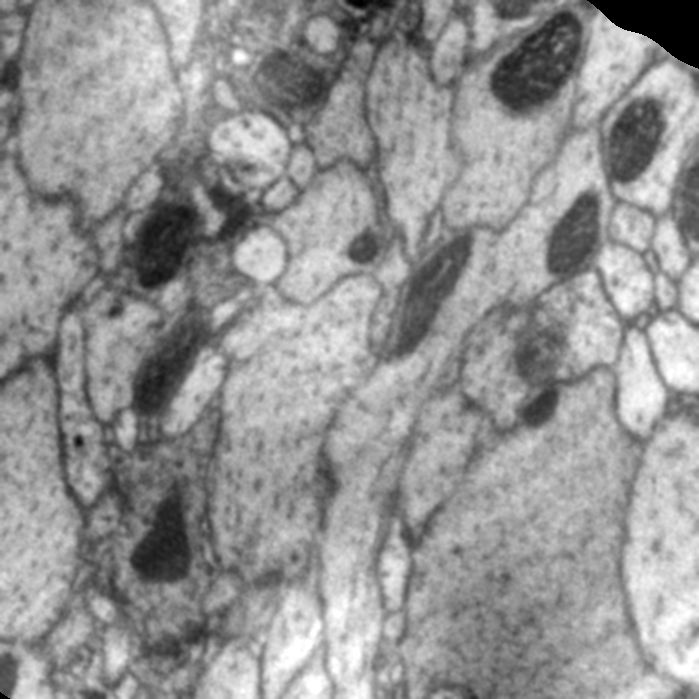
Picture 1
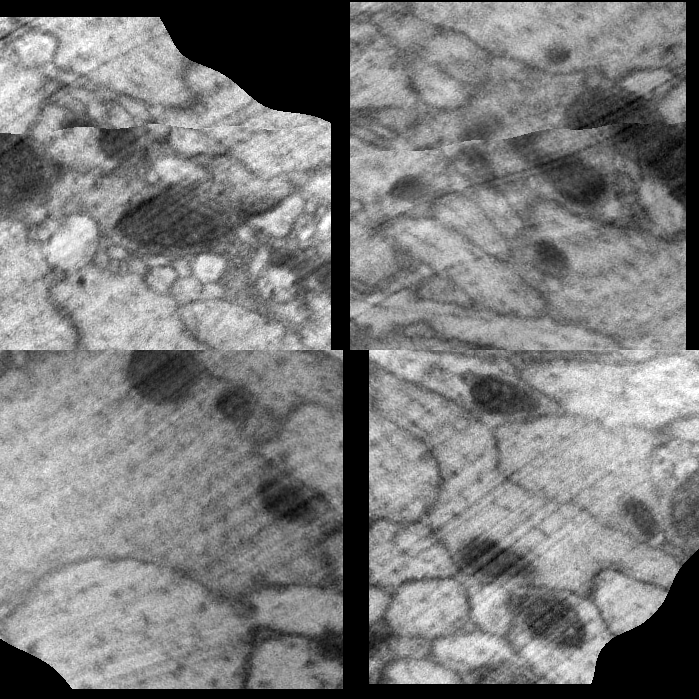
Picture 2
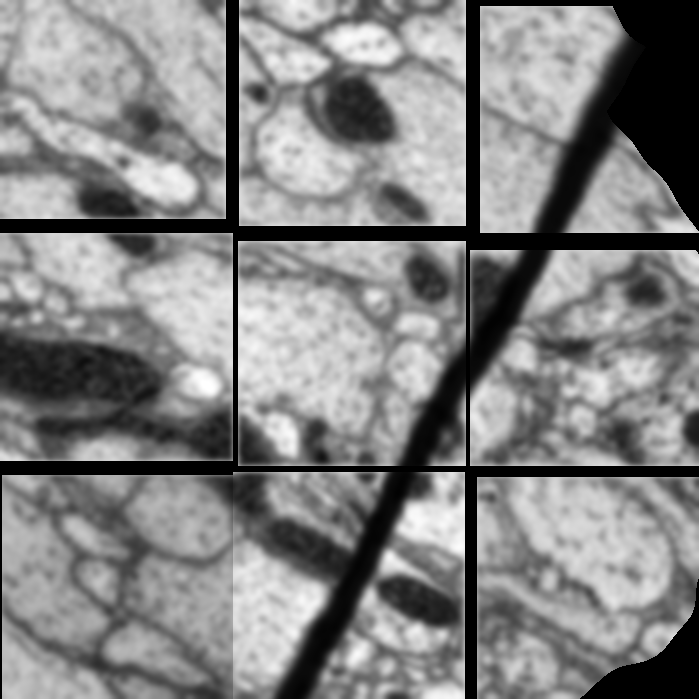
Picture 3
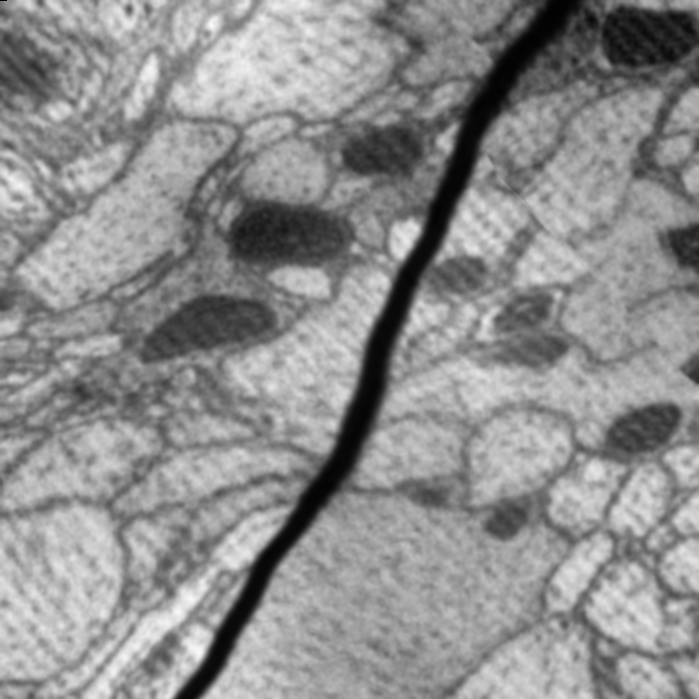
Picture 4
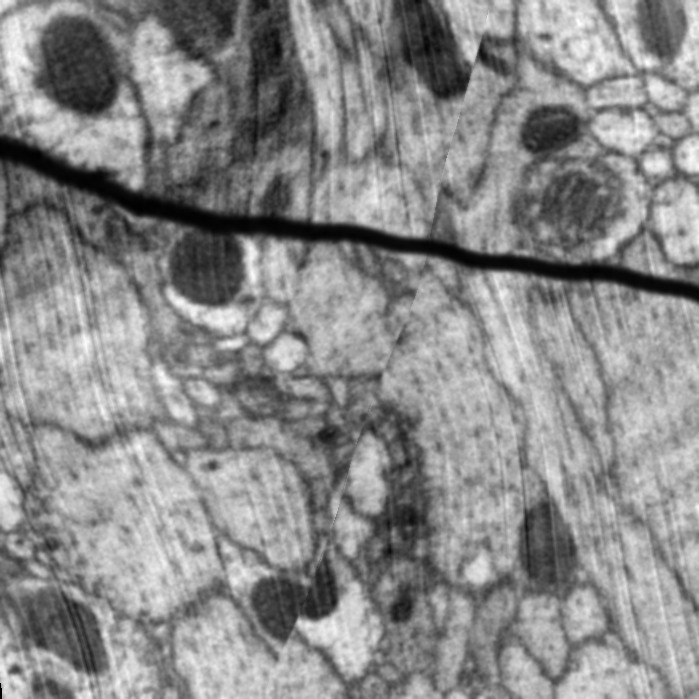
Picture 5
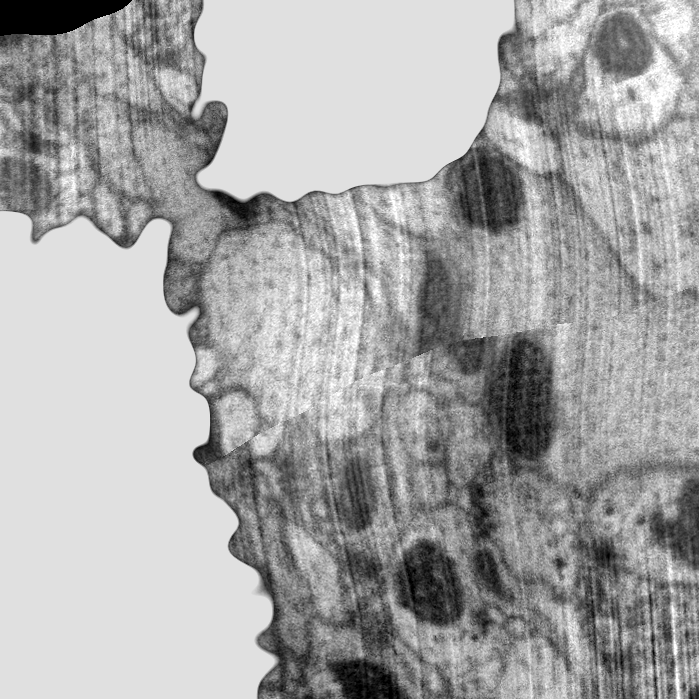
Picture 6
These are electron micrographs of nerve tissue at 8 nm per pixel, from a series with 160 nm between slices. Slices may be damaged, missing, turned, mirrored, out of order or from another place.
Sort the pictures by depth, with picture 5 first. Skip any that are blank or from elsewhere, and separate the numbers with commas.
5, 1, 4, 2, 3, 6

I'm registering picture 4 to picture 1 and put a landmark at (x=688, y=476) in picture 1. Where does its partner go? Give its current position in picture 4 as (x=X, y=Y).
(x=528, y=682)

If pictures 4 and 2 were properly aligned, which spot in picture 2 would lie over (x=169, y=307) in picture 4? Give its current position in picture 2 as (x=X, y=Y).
(x=480, y=90)

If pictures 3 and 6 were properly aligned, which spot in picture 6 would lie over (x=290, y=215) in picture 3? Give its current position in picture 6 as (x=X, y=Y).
(x=381, y=254)

